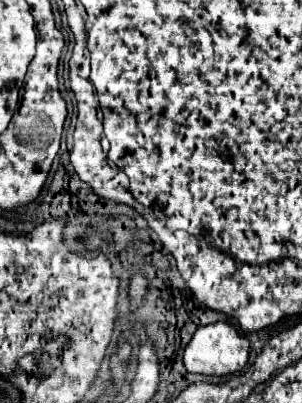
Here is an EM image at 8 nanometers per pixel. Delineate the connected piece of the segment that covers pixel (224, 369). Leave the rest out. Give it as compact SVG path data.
M216 322L198 328L184 350L184 366L190 374L228 376L242 370L246 362L248 362L248 340L244 336L238 336L238 332L226 322Z

